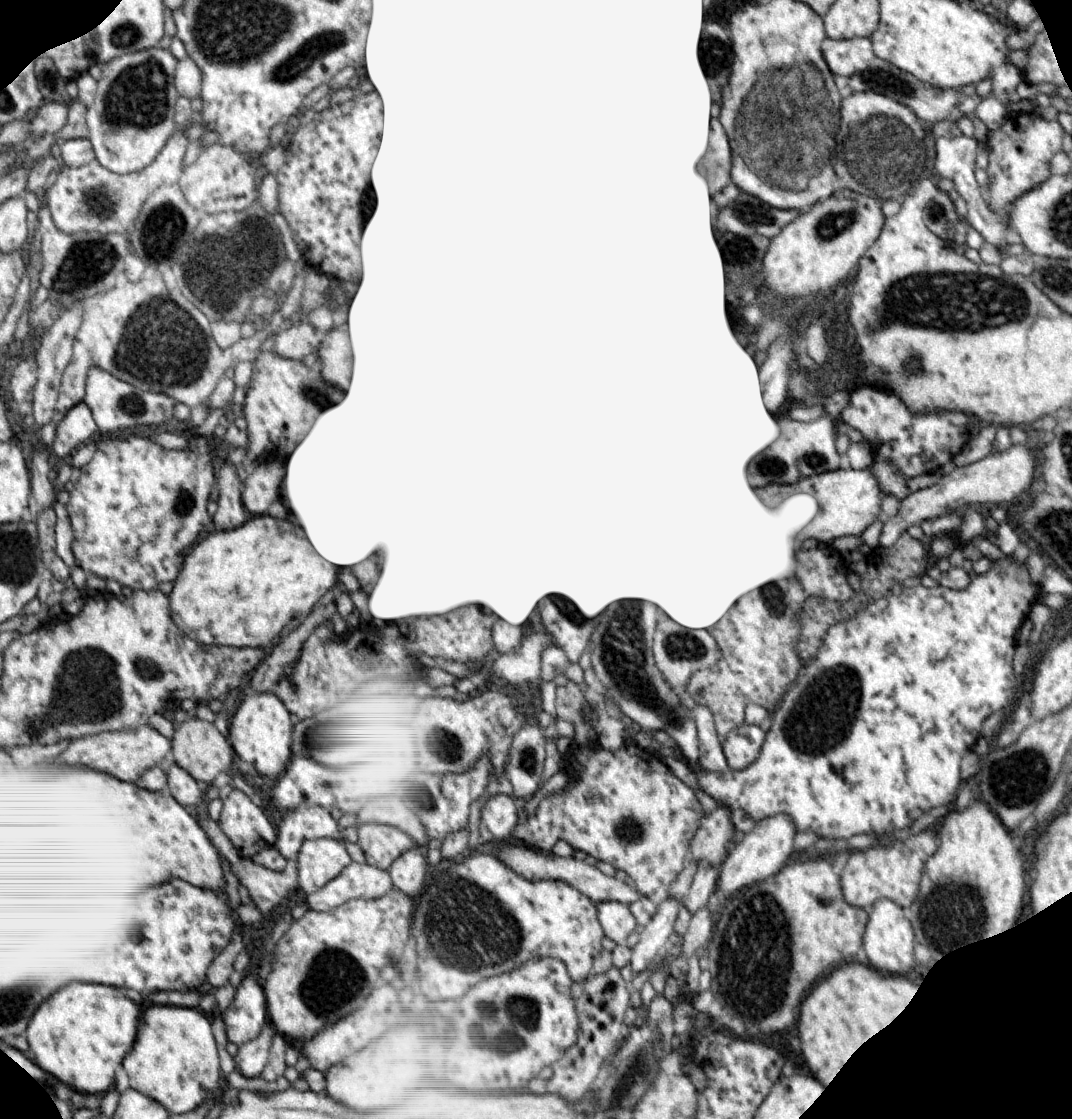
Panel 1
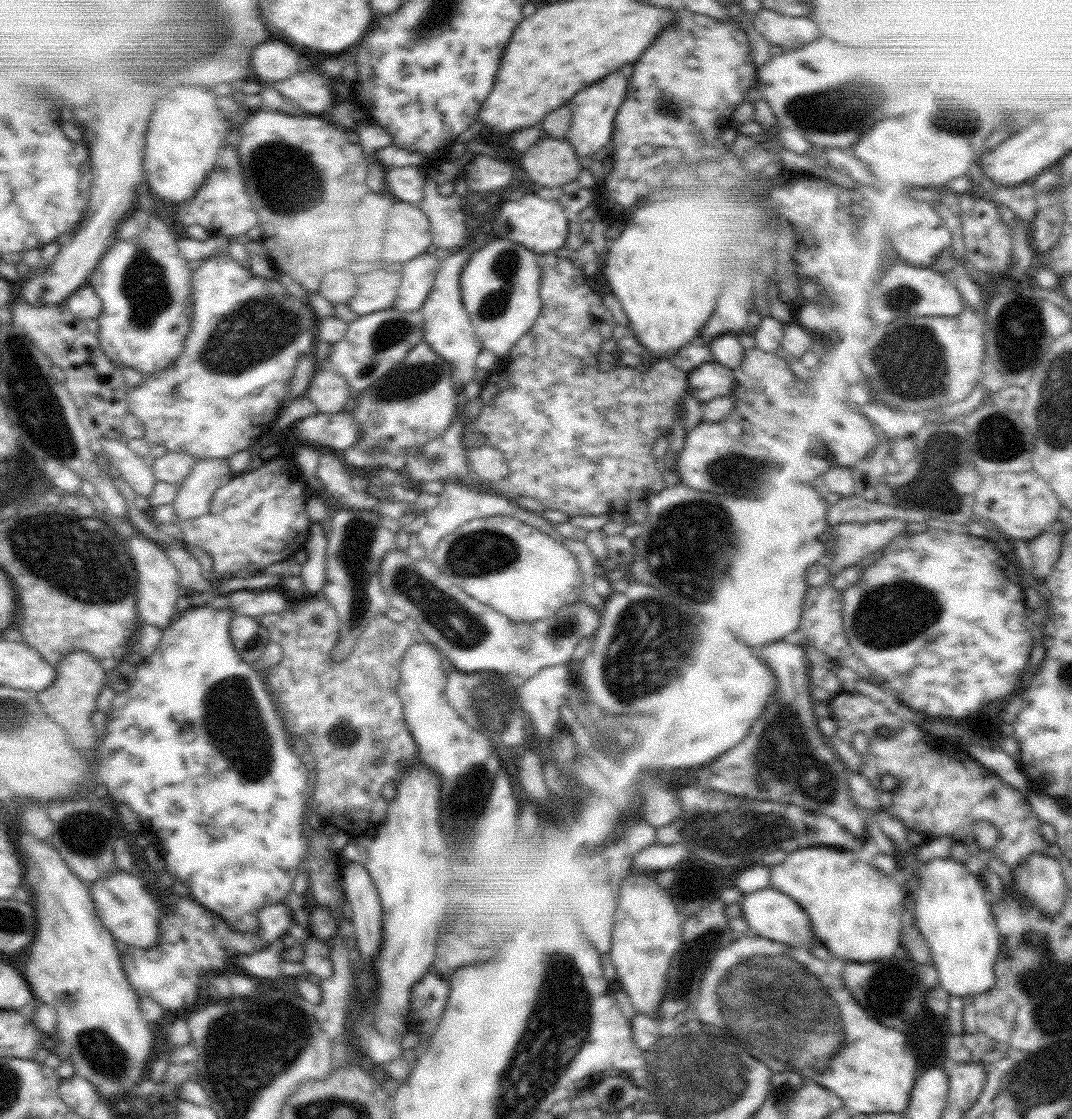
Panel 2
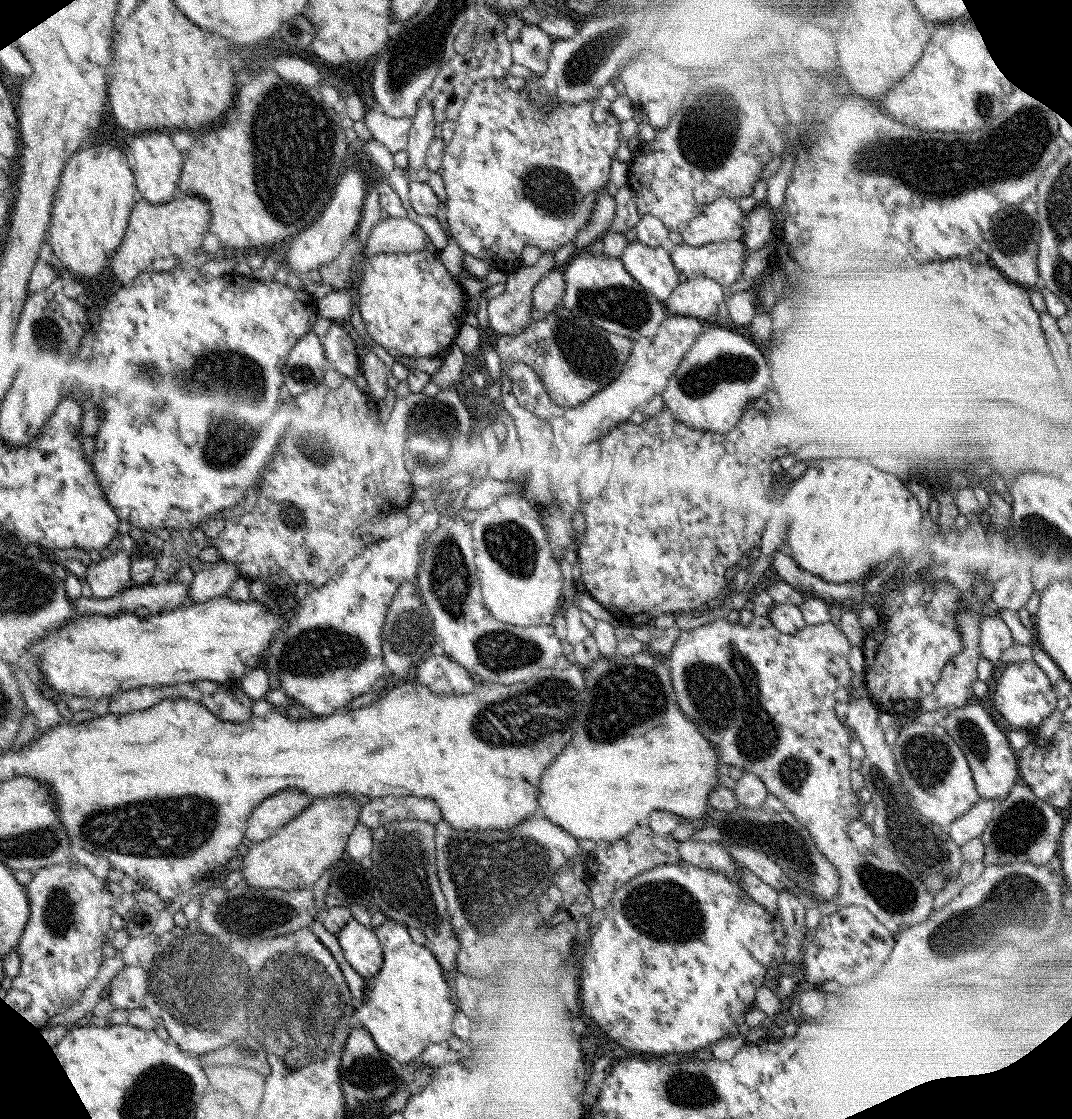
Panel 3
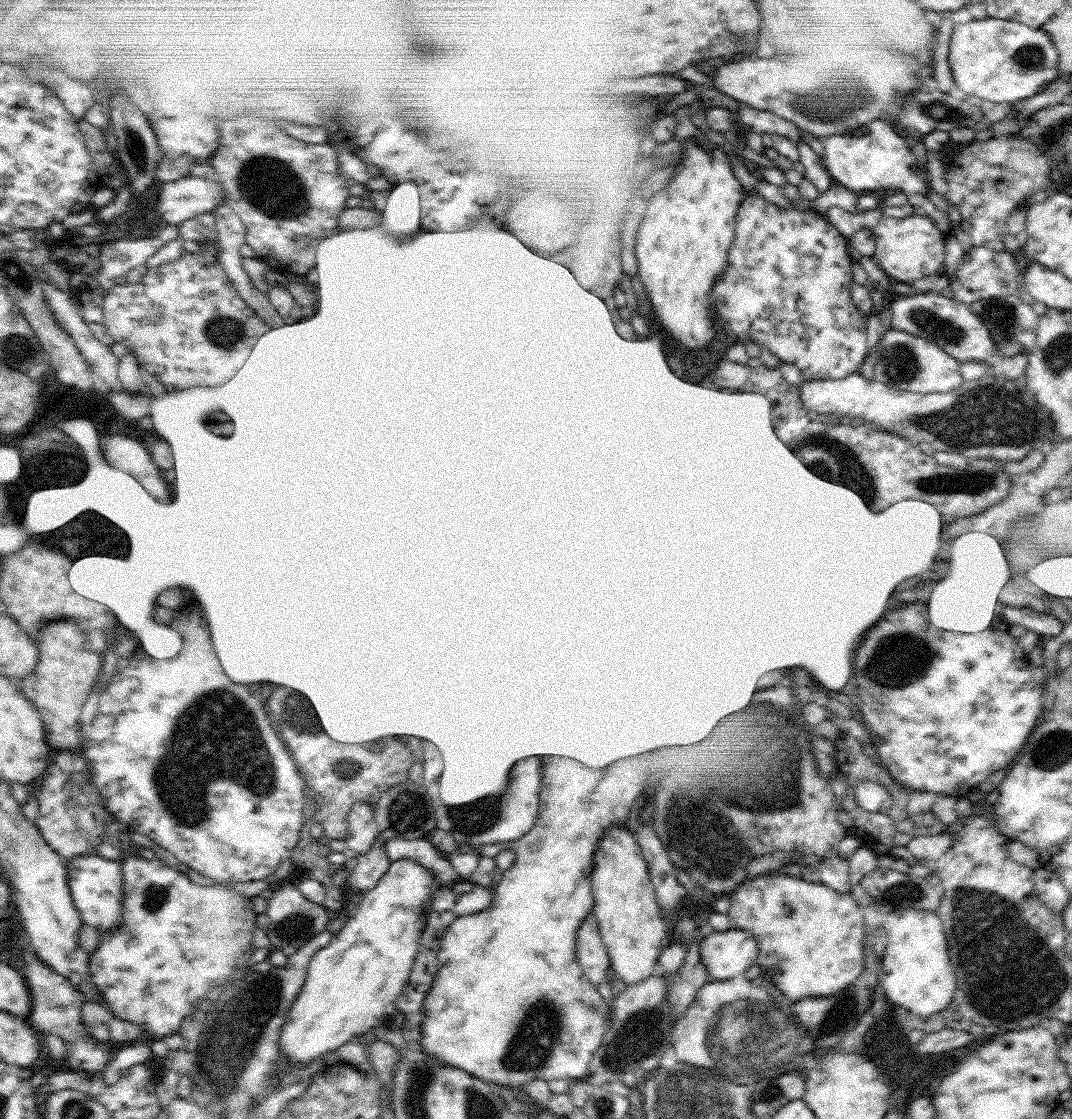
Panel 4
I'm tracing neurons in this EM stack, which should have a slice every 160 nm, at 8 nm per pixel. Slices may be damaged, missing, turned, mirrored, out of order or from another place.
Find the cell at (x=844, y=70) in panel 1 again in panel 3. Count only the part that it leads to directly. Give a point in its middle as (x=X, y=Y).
(x=245, y=1088)

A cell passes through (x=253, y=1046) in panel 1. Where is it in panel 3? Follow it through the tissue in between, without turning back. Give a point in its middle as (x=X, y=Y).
(x=815, y=48)

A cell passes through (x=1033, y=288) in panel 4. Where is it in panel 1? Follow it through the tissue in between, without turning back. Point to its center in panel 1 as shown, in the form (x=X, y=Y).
(x=10, y=231)

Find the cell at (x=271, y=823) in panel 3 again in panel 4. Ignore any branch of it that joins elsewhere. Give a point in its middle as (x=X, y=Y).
(x=592, y=952)

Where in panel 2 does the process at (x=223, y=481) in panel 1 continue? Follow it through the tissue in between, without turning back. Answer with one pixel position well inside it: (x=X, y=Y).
(x=731, y=314)

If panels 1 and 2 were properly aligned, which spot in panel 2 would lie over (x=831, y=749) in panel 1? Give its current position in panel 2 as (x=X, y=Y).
(x=209, y=707)

